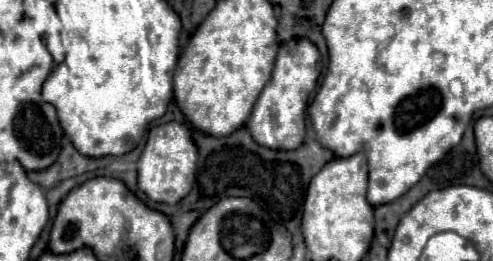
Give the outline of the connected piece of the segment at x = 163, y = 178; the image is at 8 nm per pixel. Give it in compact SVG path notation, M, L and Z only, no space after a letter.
M178 122L160 124L160 126L156 126L148 132L146 148L140 154L140 160L138 160L138 188L152 202L176 204L190 192L190 188L194 184L196 162L198 162L198 150L192 142L192 136L190 136L188 128L178 124Z

